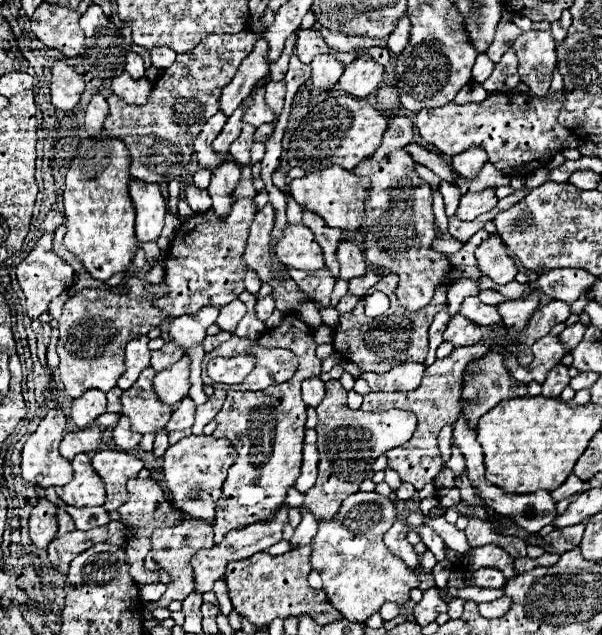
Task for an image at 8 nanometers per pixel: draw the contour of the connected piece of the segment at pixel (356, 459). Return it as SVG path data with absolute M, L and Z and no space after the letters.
M328 381L326 387L326 397L316 407L320 451L318 479L316 485L304 493L304 507L316 517L316 521L332 519L348 493L358 491L366 473L372 471L372 463L388 449L406 443L416 431L416 415L412 415L412 411L388 409L384 413L366 413L362 409L350 409L346 403L346 391L338 381Z

